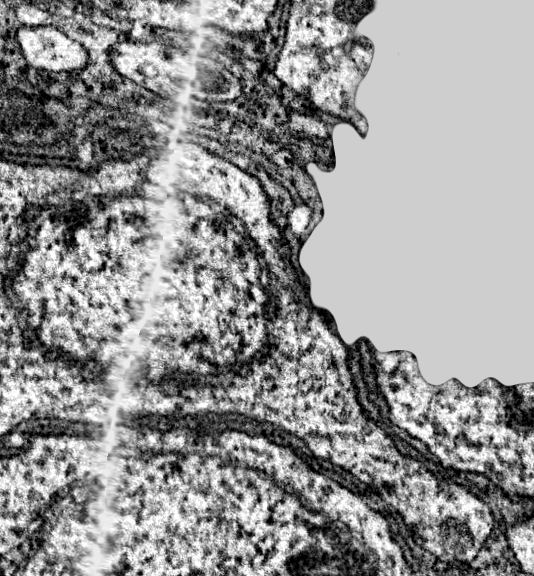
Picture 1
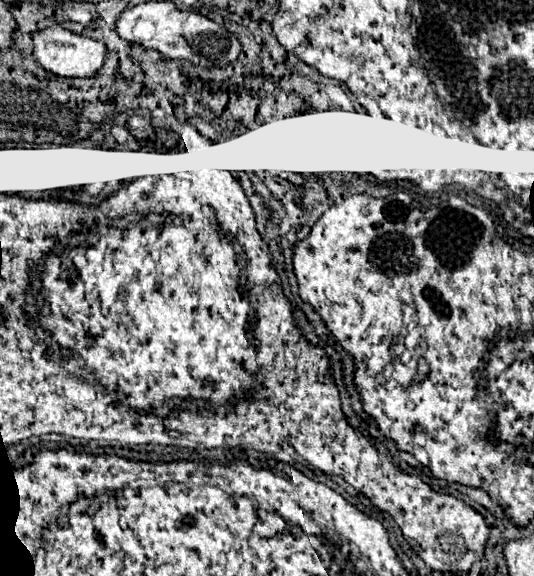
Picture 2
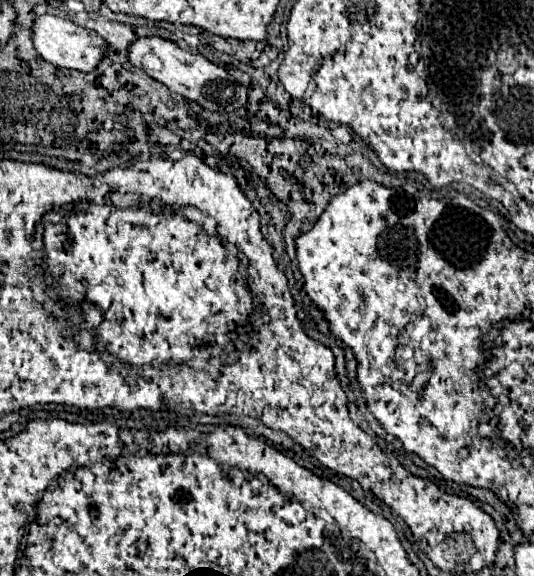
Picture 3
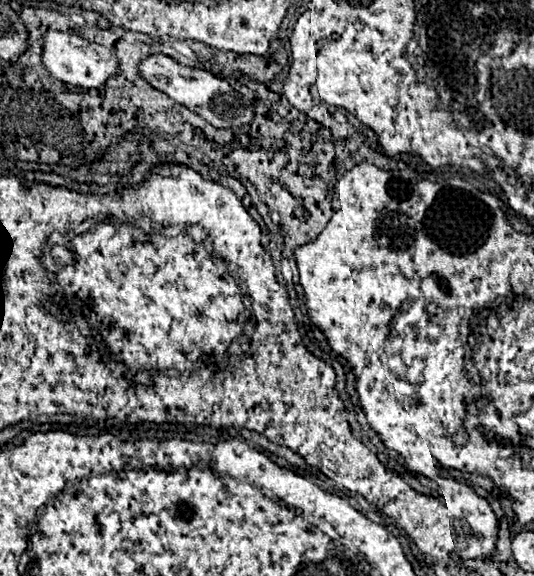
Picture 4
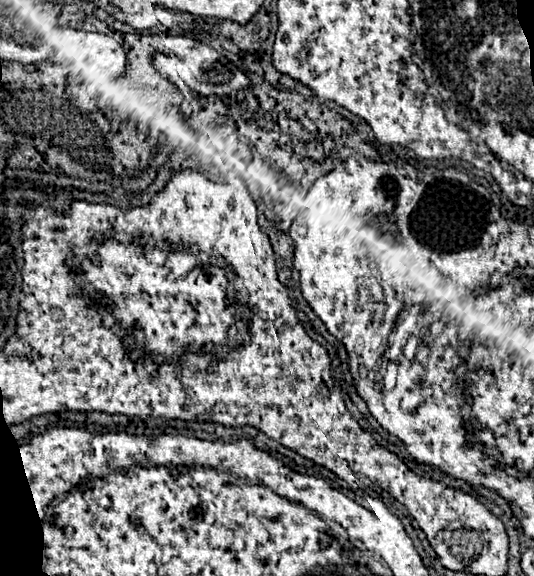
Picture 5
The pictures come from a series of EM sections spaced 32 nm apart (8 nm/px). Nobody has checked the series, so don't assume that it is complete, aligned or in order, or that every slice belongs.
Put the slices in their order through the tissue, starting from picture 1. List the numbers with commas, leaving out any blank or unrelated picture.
1, 2, 3, 4, 5

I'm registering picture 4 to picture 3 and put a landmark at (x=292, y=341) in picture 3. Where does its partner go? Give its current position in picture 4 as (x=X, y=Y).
(x=295, y=356)

